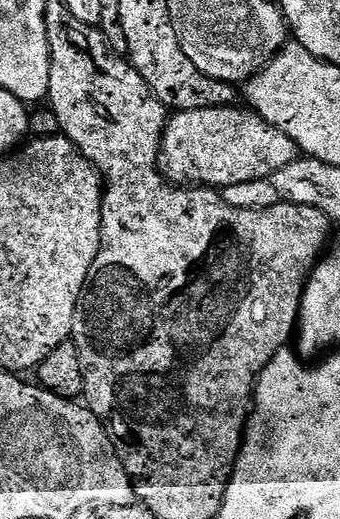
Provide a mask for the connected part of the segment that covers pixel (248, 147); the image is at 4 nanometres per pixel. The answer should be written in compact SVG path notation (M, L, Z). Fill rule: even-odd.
M241 106L174 111L165 126L159 167L178 186L216 188L235 182L272 178L283 166L299 159L299 149L283 130L271 126L262 116Z

